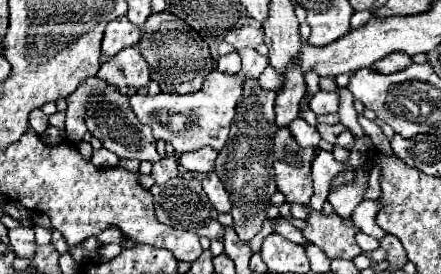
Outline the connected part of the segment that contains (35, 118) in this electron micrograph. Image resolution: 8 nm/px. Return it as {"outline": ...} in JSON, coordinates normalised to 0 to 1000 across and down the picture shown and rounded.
{"outline":[[[75,401],[66,416],[66,460],[84,482],[84,489],[98,489],[107,467],[111,467],[111,423],[102,423],[93,401]]]}

